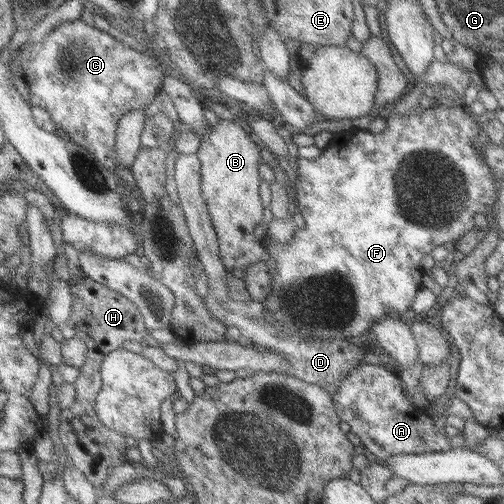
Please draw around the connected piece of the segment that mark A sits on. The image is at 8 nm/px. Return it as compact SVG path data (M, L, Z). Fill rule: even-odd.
M361 364L336 386L330 394L335 414L359 438L363 448L378 461L396 454L447 452L450 449L445 433L436 433L433 421L423 409L415 407L405 397L404 386L396 371L380 365Z

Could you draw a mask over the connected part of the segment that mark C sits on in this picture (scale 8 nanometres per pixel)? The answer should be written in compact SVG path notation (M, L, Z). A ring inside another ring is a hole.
M80 19L57 24L42 39L22 45L18 54L22 78L29 93L29 106L44 110L55 129L63 130L69 141L83 147L103 168L114 173L115 166L120 164L114 151L117 121L130 110L146 107L159 92L165 74L158 61L123 45L104 30L88 26Z

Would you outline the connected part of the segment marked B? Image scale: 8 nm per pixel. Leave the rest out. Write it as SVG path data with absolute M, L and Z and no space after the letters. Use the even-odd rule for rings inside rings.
M205 109L204 119L208 127L200 135L198 149L194 152L200 164L200 193L224 268L228 272L236 268L245 270L249 264L266 259L265 248L254 242L257 236L253 236L262 218L262 203L257 190L260 179L258 166L266 151L233 121L219 120L209 109Z

